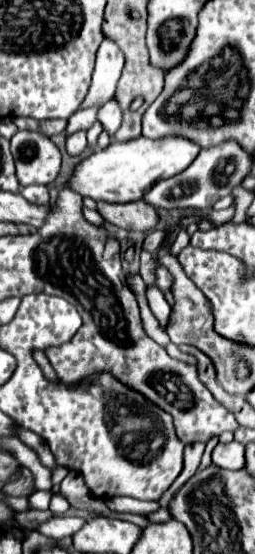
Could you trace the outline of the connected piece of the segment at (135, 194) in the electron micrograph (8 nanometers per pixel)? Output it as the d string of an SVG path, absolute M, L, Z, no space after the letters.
M169 136L159 140L137 138L129 142L111 142L107 150L95 150L83 160L69 180L69 188L81 196L105 202L133 202L141 200L143 194L159 180L167 180L183 172L199 154L201 146L183 136Z

